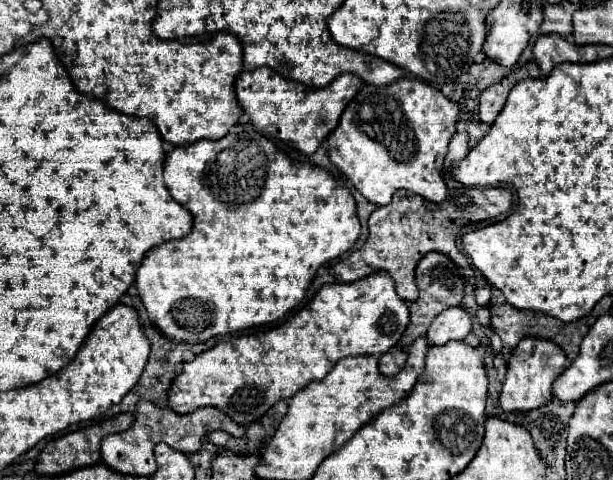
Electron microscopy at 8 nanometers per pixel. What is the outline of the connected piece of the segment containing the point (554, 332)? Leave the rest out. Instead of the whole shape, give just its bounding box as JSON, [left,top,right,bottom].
[489,288,589,360]

